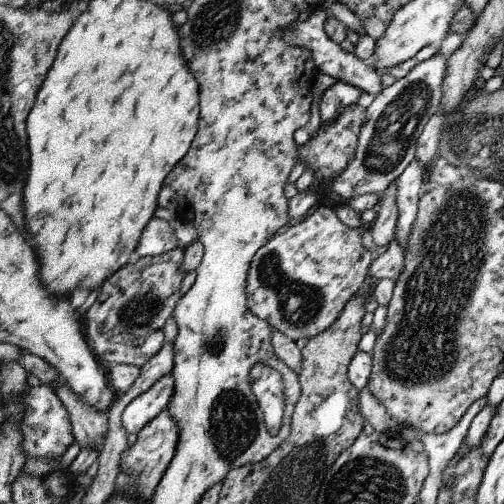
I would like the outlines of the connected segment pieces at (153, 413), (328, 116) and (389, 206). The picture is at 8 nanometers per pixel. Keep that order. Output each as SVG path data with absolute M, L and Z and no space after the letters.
M168 374L127 404L121 420L128 435L142 432L156 417L159 417L170 404L174 392L175 379L172 374Z
M336 81L321 96L321 124L332 124L346 106L358 104L362 92L347 82Z
M396 181L390 184L384 198L379 201L375 208L377 213L370 225L374 244L383 247L393 239L399 218L398 206L396 206Z

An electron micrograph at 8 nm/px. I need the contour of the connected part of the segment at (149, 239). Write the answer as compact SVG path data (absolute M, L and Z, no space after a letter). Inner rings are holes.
M152 218L152 226L144 230L144 238L140 238L140 246L136 246L136 260L144 257L156 257L166 254L180 246L176 238L176 230L166 220Z

